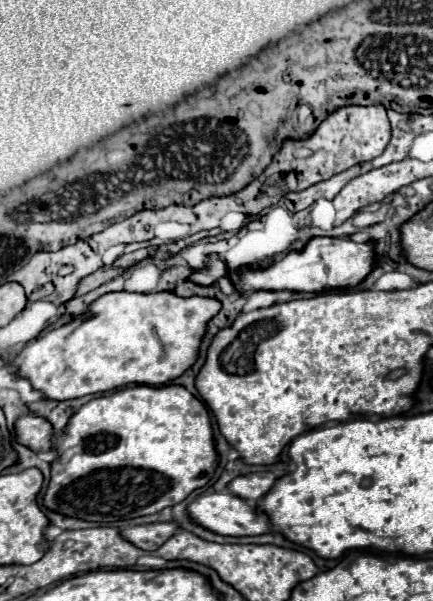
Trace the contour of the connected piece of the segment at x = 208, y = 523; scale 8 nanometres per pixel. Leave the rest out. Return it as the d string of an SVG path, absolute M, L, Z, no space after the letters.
M230 492L200 494L186 510L192 522L222 536L254 536L270 530L264 514Z

